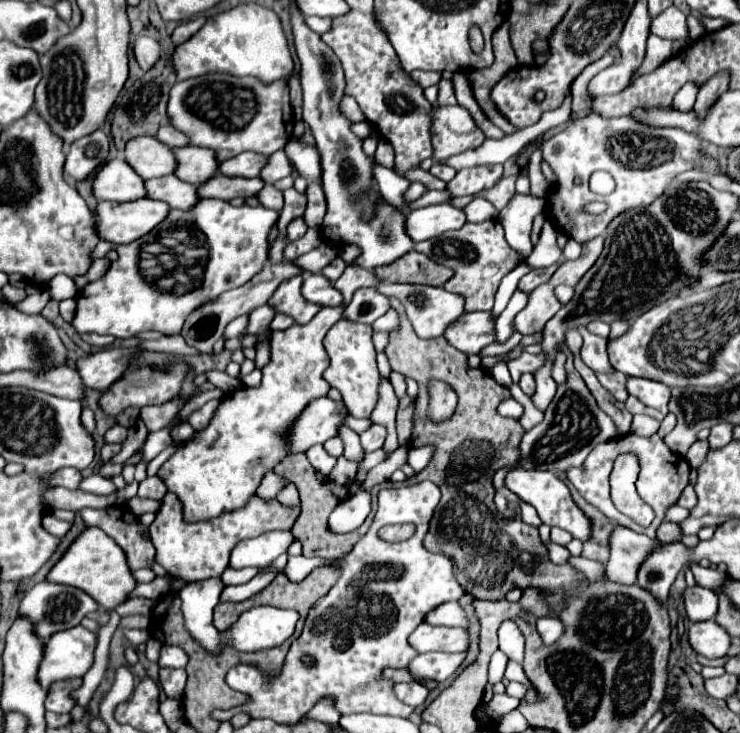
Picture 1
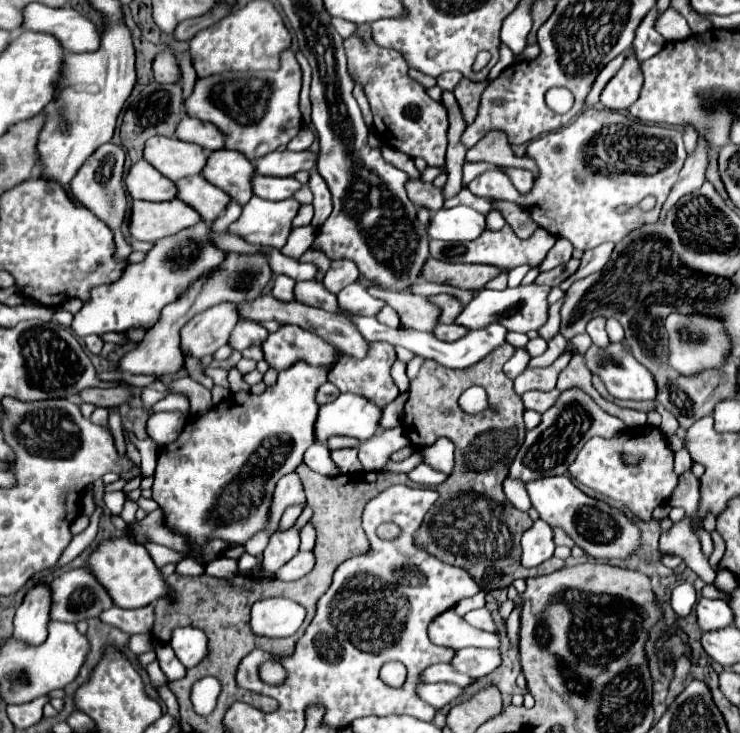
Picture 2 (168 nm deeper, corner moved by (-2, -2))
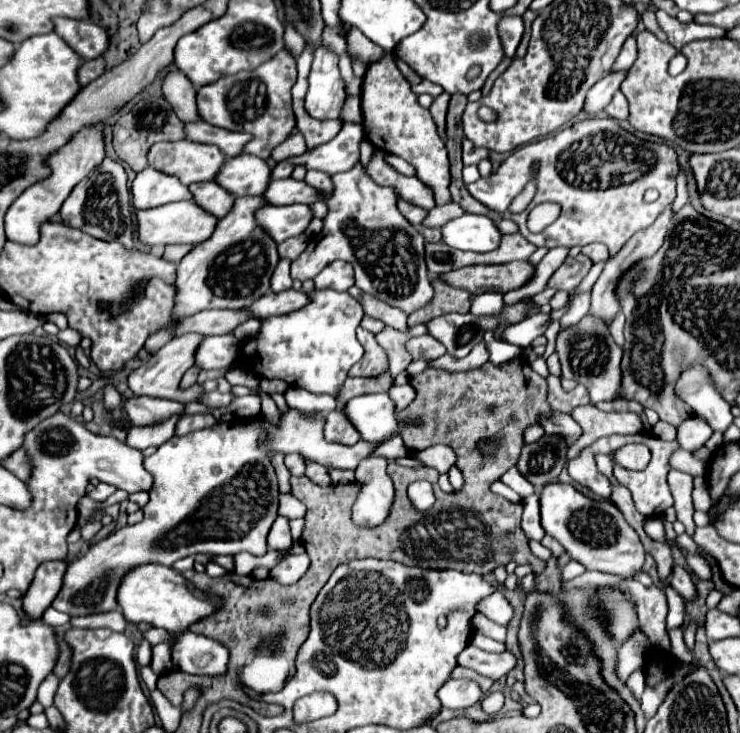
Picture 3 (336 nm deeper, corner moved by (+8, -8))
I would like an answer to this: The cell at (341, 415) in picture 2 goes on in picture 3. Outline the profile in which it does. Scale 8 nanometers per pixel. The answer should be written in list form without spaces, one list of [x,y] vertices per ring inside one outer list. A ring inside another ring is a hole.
[[[369,393],[355,397],[347,403],[345,411],[361,439],[369,443],[385,443],[393,435],[399,435],[403,427],[419,425],[419,419],[399,421],[389,393]]]

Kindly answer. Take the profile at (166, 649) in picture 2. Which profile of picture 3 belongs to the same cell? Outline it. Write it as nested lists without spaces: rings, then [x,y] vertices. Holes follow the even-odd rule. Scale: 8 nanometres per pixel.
[[[141,565],[137,569],[131,569],[125,575],[125,579],[121,581],[117,601],[119,601],[119,607],[121,607],[127,621],[131,621],[131,623],[149,623],[153,627],[163,627],[173,637],[171,643],[160,643],[152,647],[151,669],[157,675],[163,675],[163,673],[171,671],[173,641],[181,633],[189,631],[189,627],[193,623],[197,623],[197,621],[209,617],[211,613],[215,613],[215,609],[219,605],[217,595],[197,589],[179,571],[175,571],[173,567],[165,569],[163,565]]]

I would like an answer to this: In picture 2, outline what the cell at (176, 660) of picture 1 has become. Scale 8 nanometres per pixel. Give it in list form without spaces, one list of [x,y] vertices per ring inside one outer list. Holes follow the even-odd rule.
[[[179,627],[173,631],[173,637],[169,641],[173,647],[177,659],[187,667],[195,667],[205,655],[207,655],[207,637],[201,629],[193,627]]]

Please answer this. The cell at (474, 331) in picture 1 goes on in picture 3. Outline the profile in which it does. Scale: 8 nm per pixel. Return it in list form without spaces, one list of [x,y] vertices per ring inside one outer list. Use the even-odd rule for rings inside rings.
[[[421,335],[407,341],[407,351],[411,353],[413,359],[425,359],[425,361],[433,361],[445,355],[445,347],[431,335]]]

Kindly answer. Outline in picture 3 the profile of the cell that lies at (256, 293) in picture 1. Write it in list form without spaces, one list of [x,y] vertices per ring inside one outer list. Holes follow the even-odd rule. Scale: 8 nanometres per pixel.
[[[189,333],[189,335],[183,335],[183,337],[177,337],[177,339],[171,339],[169,343],[165,343],[157,353],[149,355],[149,359],[137,367],[135,371],[131,371],[129,375],[129,389],[133,391],[135,397],[139,395],[147,395],[147,397],[153,397],[153,399],[171,399],[181,403],[196,402],[200,397],[199,393],[196,393],[196,400],[190,400],[191,393],[183,393],[179,388],[181,377],[183,373],[193,367],[193,361],[195,361],[195,349],[199,347],[199,343],[203,341],[203,335],[197,335],[197,333]]]

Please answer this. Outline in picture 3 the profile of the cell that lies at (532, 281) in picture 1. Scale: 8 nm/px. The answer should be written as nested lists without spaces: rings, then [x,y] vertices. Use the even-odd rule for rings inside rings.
[[[579,253],[577,257],[567,257],[565,263],[549,279],[549,287],[571,291],[583,281],[583,277],[589,273],[591,267],[593,267],[593,261],[589,261],[589,257],[583,257],[583,253]]]

